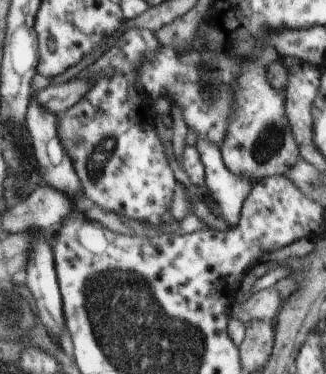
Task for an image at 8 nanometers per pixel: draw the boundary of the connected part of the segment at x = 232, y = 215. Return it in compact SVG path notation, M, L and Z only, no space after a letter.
M200 138L194 147L204 164L205 188L209 200L216 202L213 208L217 217L229 227L234 227L239 222L238 205L248 195L253 181L237 178L229 172L222 164L216 144L208 142L206 138Z

